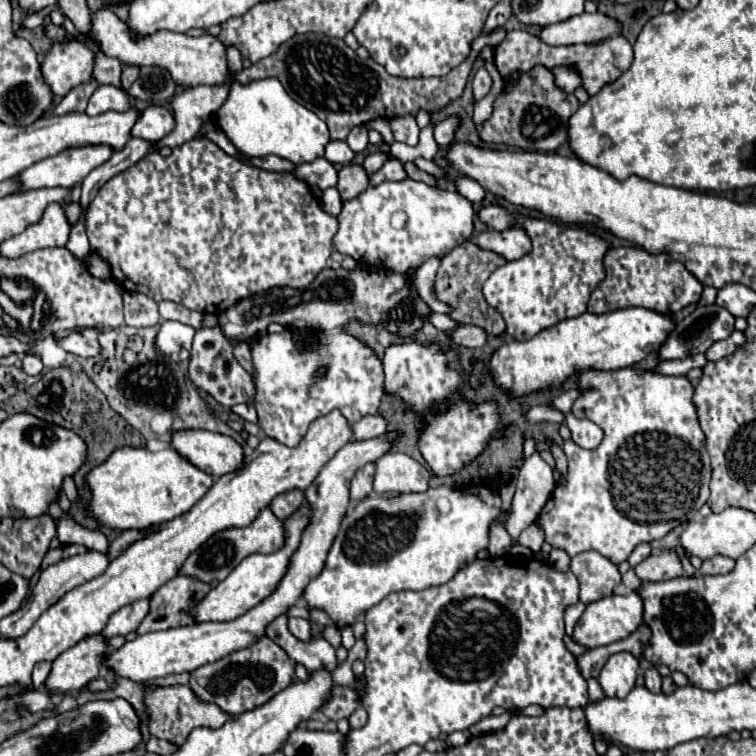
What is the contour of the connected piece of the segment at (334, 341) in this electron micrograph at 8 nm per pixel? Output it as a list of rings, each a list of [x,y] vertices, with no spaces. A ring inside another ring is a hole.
[[[285,329],[257,339],[251,345],[251,355],[257,369],[257,425],[267,437],[287,447],[297,447],[309,425],[333,409],[339,409],[349,425],[361,417],[379,413],[383,397],[381,361],[369,345],[351,333],[341,331],[329,337],[317,331],[315,341],[309,343],[301,333]],[[309,345],[313,345],[313,349],[309,349]]]

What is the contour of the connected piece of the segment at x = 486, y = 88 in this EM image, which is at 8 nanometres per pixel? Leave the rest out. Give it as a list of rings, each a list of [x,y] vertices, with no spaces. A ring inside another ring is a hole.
[[[481,67],[481,69],[475,73],[475,77],[473,77],[473,99],[475,99],[475,101],[483,99],[483,97],[491,91],[491,87],[493,87],[493,81],[491,81],[487,69]]]

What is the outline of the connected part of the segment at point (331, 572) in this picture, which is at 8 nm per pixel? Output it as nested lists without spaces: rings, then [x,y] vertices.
[[[475,485],[467,489],[457,487],[437,487],[429,489],[427,493],[385,493],[385,495],[369,495],[361,499],[351,513],[341,521],[339,533],[333,541],[333,551],[325,561],[325,567],[319,577],[315,577],[307,589],[305,599],[311,607],[325,609],[331,619],[343,625],[351,625],[359,619],[369,607],[383,601],[389,593],[411,589],[411,591],[425,591],[431,587],[445,585],[451,581],[465,565],[477,561],[477,553],[489,547],[489,531],[495,523],[507,525],[511,515],[501,507],[501,495],[487,485]]]

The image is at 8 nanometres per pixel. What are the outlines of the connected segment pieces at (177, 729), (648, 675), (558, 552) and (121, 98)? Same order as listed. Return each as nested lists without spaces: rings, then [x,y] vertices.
[[[171,685],[171,687],[153,687],[145,693],[145,703],[149,705],[151,711],[151,735],[159,739],[167,739],[175,745],[183,745],[189,737],[189,733],[197,727],[209,727],[209,729],[219,729],[223,723],[231,719],[229,713],[219,709],[213,703],[201,701],[191,687],[187,685]]]
[[[655,667],[645,671],[645,687],[651,693],[661,693],[661,675],[659,675],[659,671]]]
[[[553,549],[549,553],[549,563],[559,569],[559,571],[568,571],[570,566],[571,558],[562,549]]]
[[[101,85],[89,99],[87,105],[87,115],[101,115],[107,111],[129,111],[131,105],[131,95],[115,85]]]

